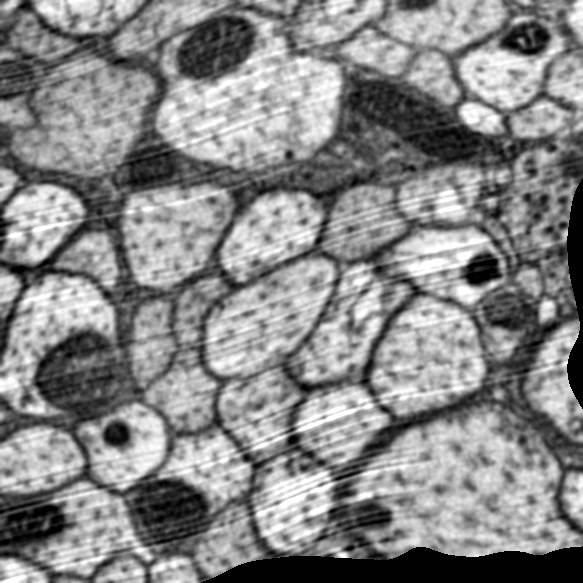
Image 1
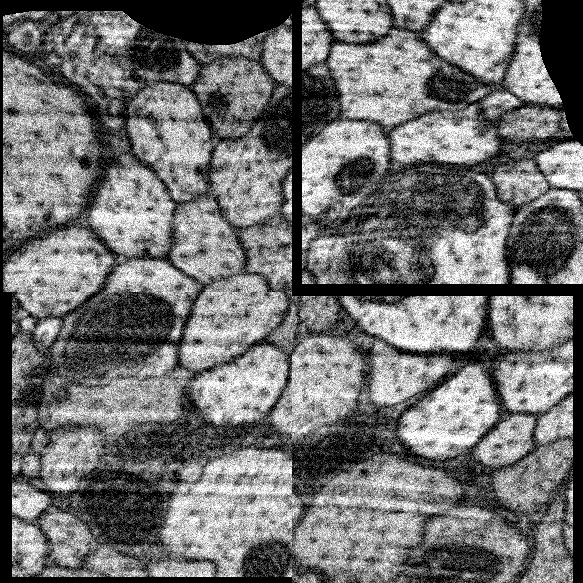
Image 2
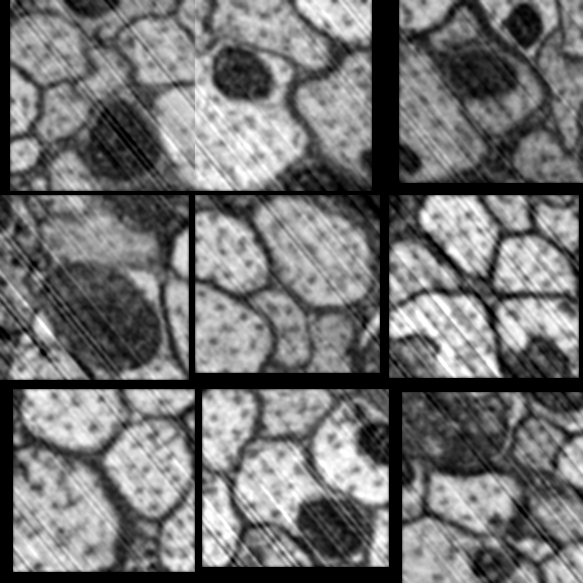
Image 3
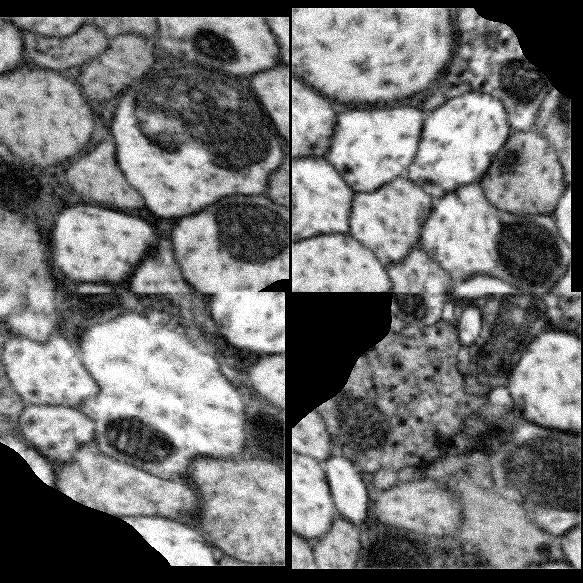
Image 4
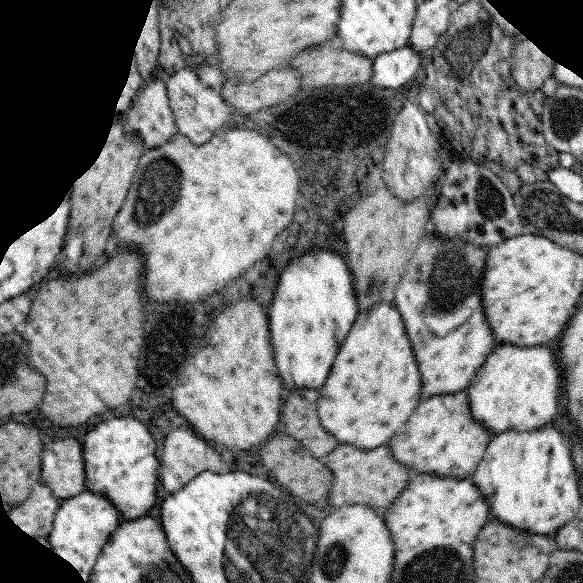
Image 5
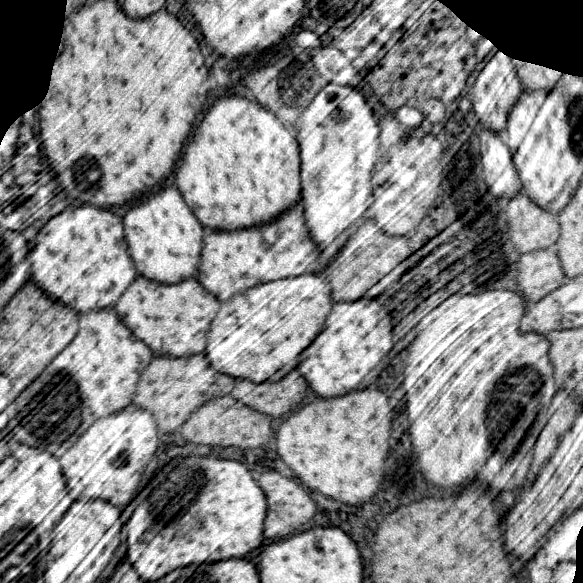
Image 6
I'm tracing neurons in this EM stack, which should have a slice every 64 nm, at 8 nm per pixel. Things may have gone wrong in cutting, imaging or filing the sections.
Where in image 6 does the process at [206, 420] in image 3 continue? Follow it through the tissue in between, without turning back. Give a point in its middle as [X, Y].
[170, 316]

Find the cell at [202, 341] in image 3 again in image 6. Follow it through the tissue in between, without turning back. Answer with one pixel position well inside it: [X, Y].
[257, 334]

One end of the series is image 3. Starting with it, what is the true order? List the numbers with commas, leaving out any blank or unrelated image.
3, 2, 4, 5, 1, 6

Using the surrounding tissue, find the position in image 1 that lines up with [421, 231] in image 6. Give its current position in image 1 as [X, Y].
[399, 178]

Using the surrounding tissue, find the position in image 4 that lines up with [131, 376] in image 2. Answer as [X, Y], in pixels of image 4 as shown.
[521, 511]

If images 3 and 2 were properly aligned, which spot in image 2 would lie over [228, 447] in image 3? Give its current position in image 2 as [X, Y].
[207, 222]

